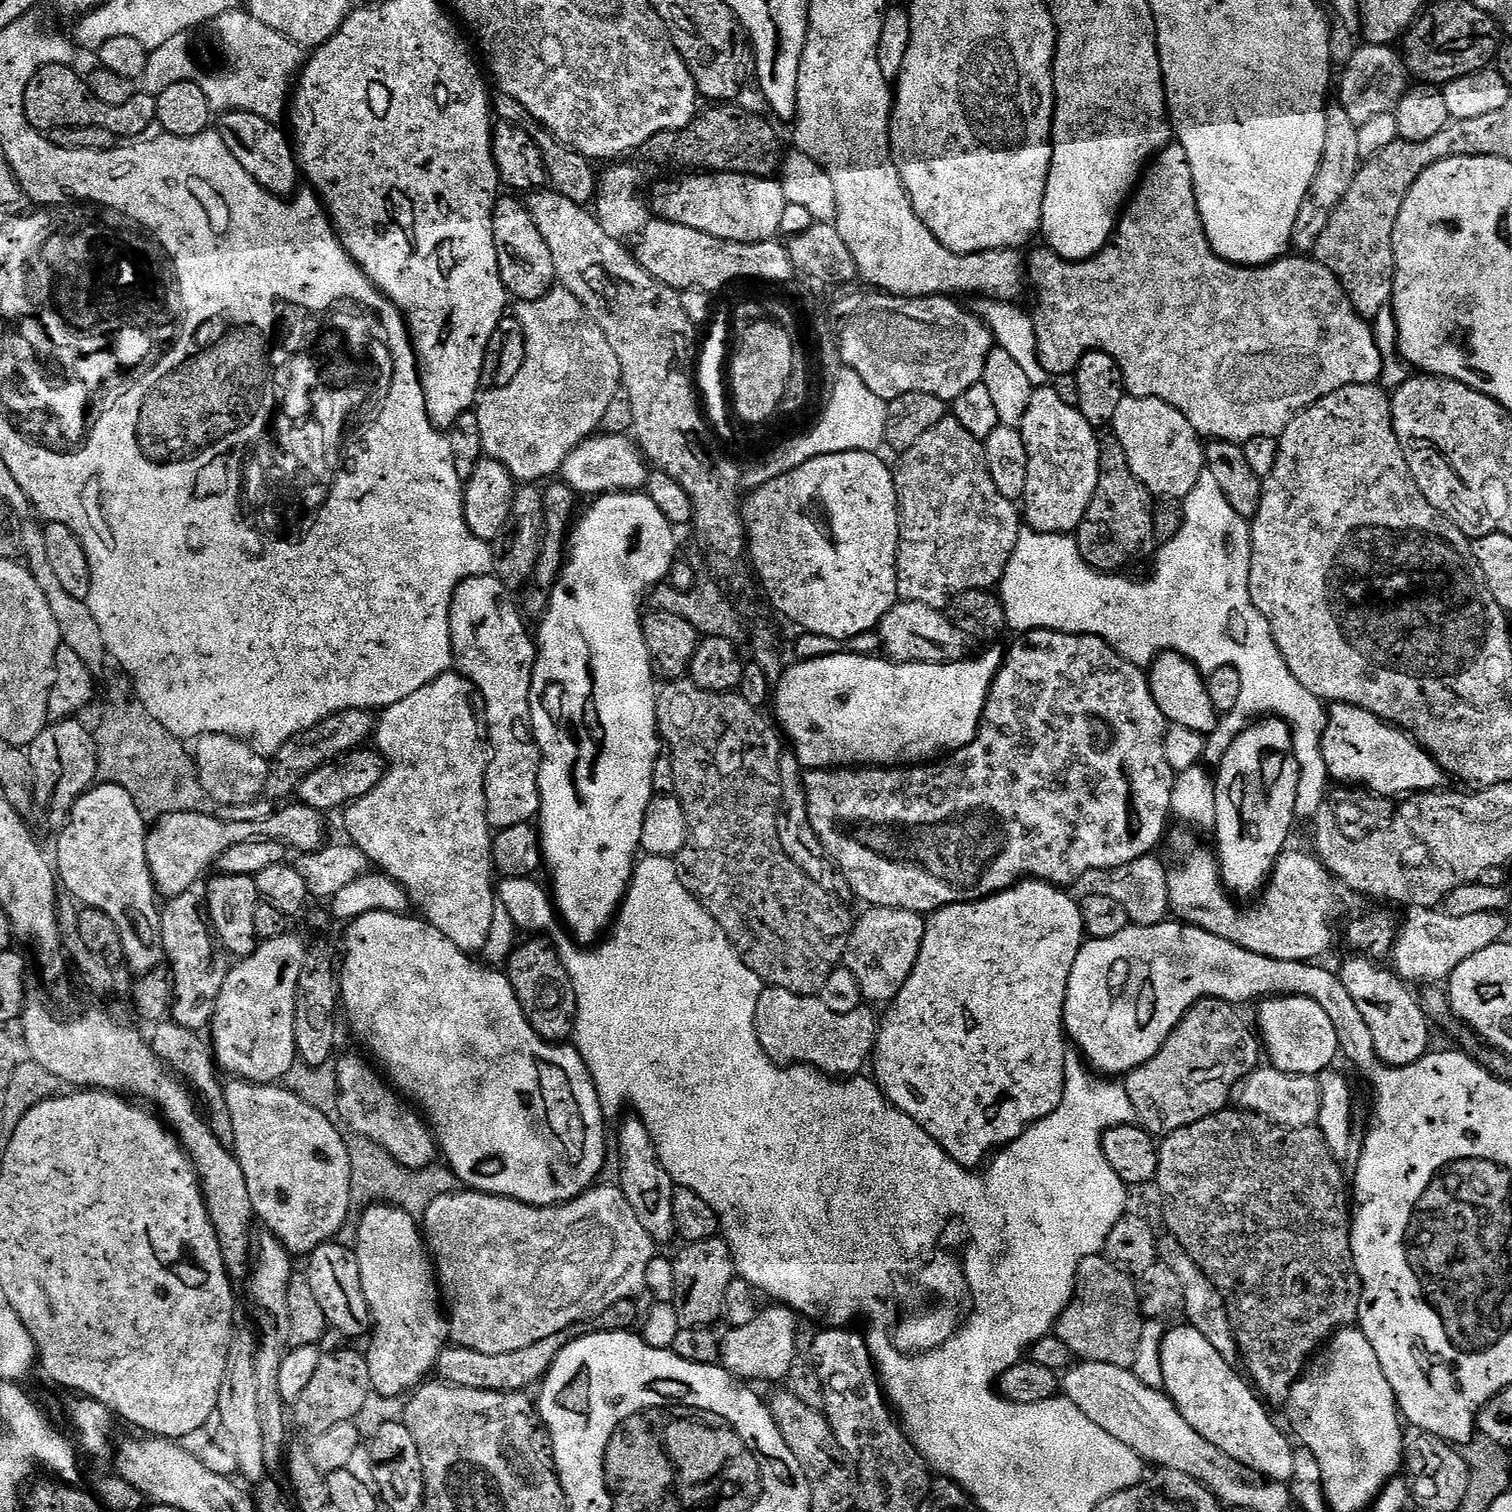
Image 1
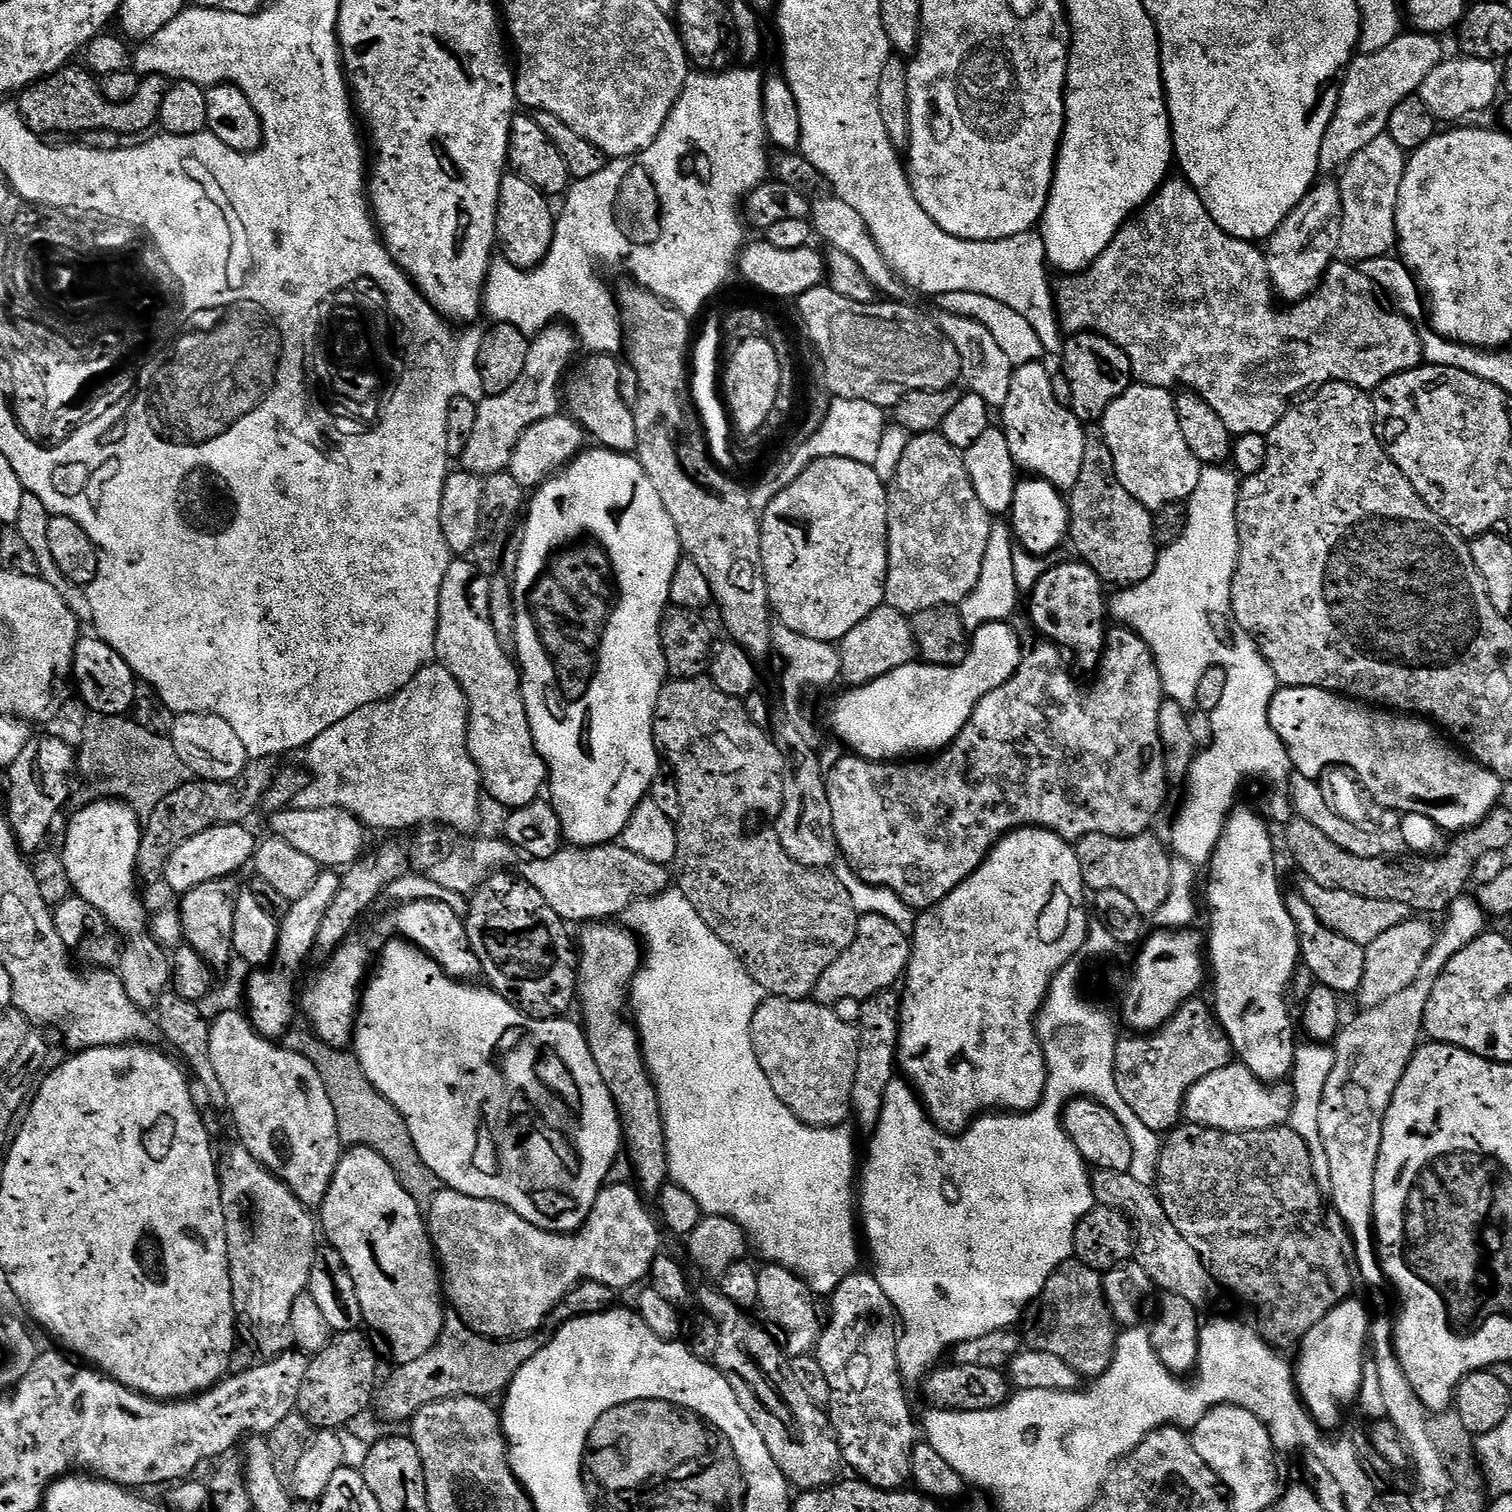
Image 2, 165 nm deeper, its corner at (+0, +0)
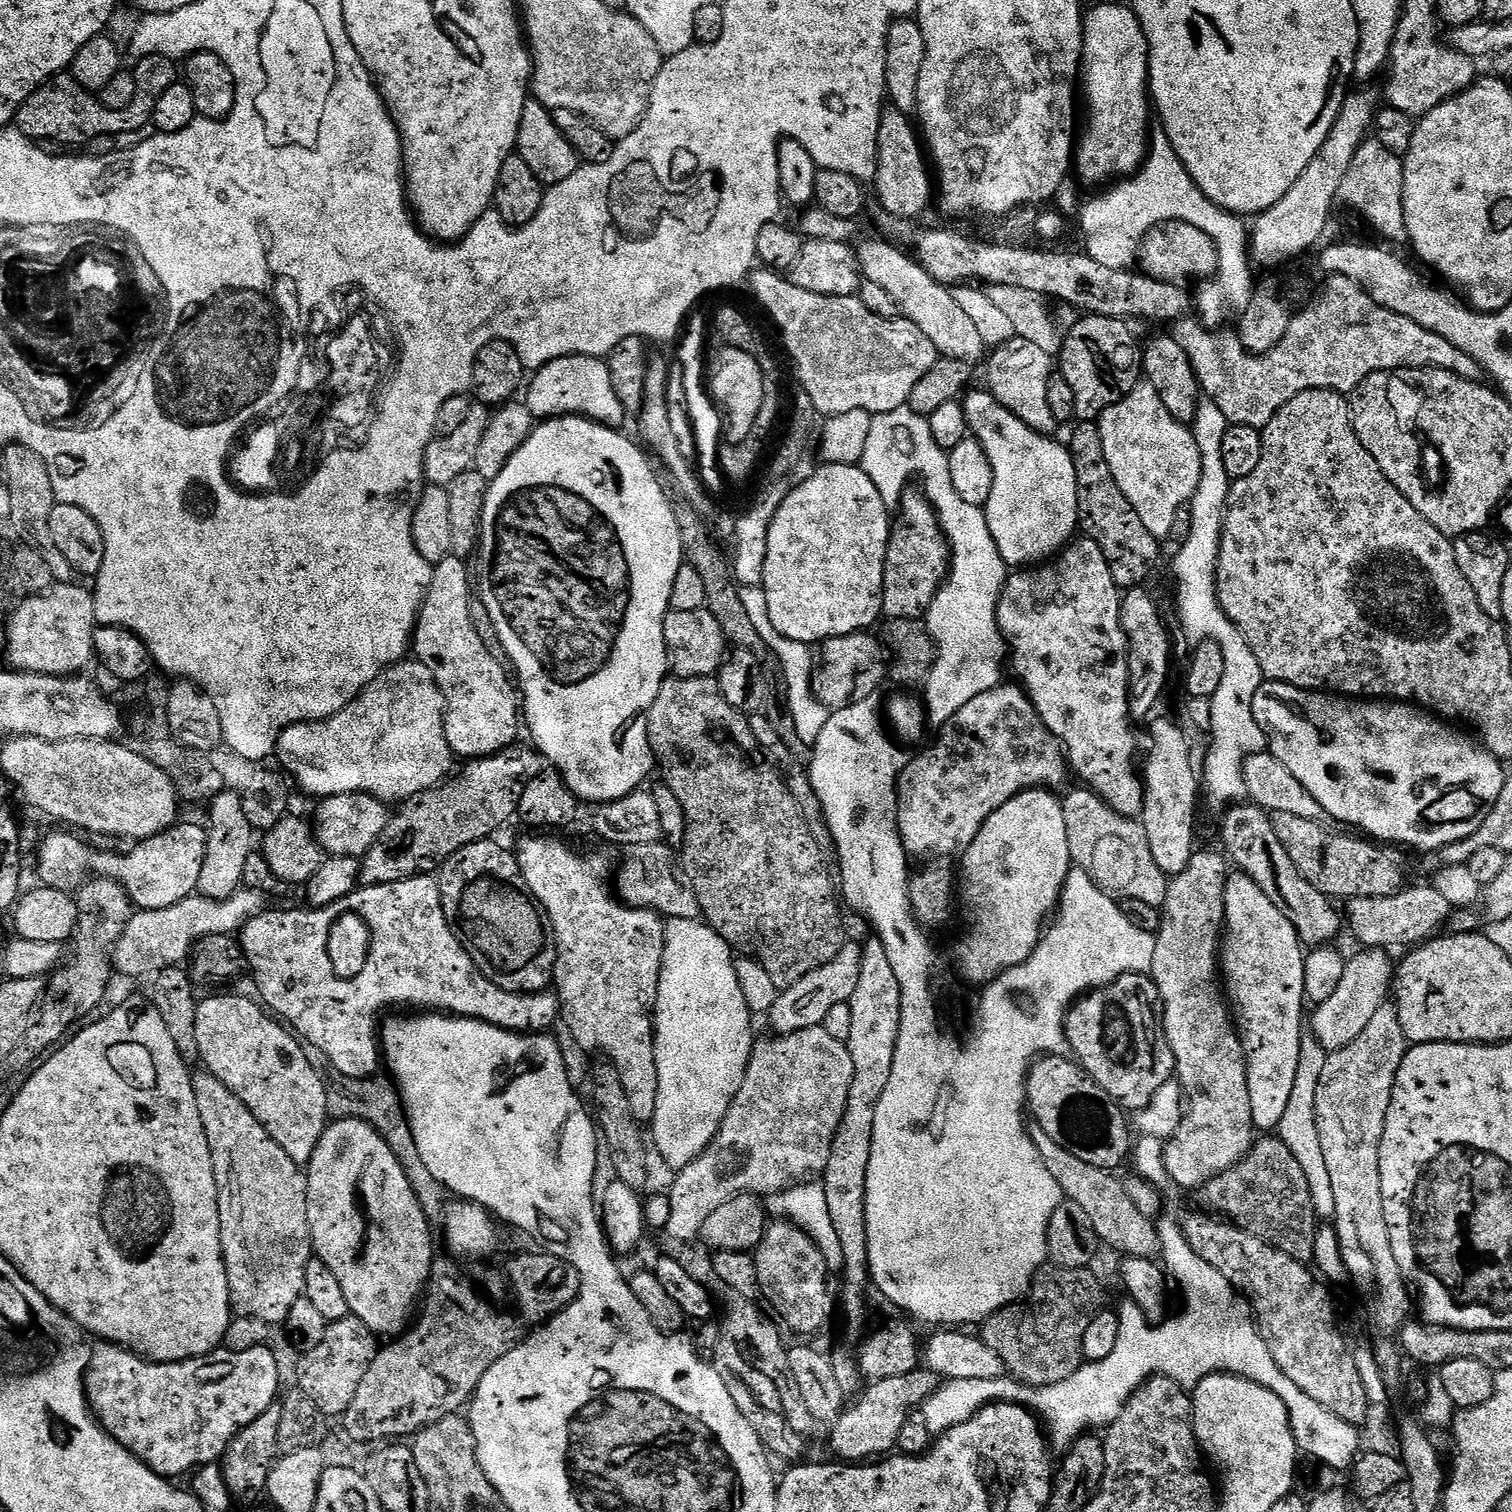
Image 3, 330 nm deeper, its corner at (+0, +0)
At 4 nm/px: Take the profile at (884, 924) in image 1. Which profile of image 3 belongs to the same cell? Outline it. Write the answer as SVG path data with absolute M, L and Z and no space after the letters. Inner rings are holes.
M845 942L838 950L838 954L826 966L806 974L794 986L783 989L779 998L774 1002L770 1019L772 1019L772 1032L785 1036L794 1034L798 1030L819 1028L824 1023L826 1014L839 1003L849 1003L855 987L858 986L859 971L862 968L863 954L859 943Z

